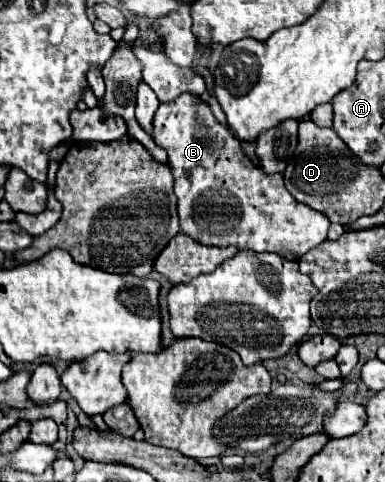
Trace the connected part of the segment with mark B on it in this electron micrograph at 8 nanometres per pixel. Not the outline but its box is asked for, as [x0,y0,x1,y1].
[153,93,331,261]

